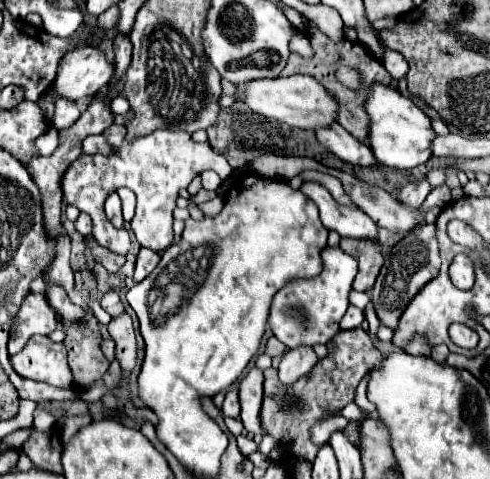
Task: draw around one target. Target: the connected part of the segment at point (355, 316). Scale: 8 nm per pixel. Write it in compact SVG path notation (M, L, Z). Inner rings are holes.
M349 305L347 313L341 319L341 329L357 329L363 323L363 319L365 319L363 311L359 307L355 307L355 305Z

